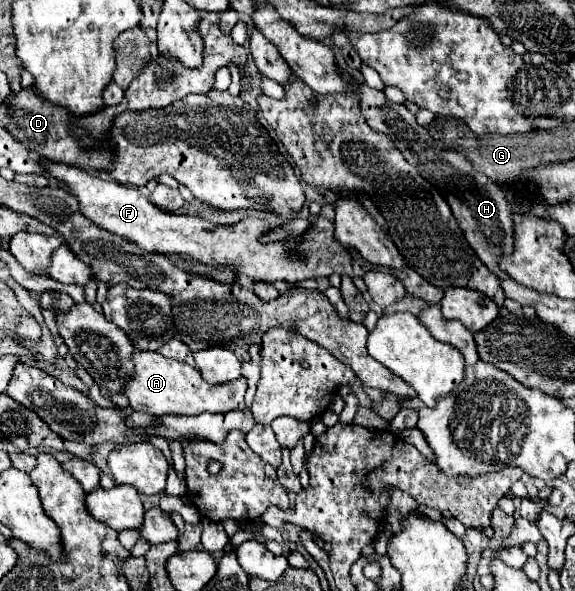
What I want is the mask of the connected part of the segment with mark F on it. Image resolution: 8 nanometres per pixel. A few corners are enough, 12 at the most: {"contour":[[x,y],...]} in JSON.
{"contour":[[42,161],[80,211],[140,249],[250,281],[362,277],[380,269],[318,217],[300,239],[260,243],[248,215],[204,227],[136,187]]}

